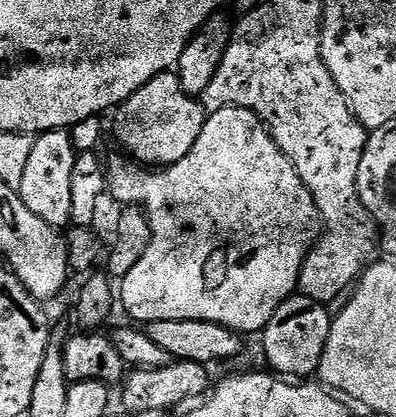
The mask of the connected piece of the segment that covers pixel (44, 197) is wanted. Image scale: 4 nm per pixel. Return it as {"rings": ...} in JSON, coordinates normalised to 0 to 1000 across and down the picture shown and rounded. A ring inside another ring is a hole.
{"rings":[[[116,312],[91,329],[73,384],[66,386],[63,417],[43,458],[63,496],[129,544],[159,547],[179,530],[184,393],[192,376],[194,362],[184,355],[172,314]]]}

